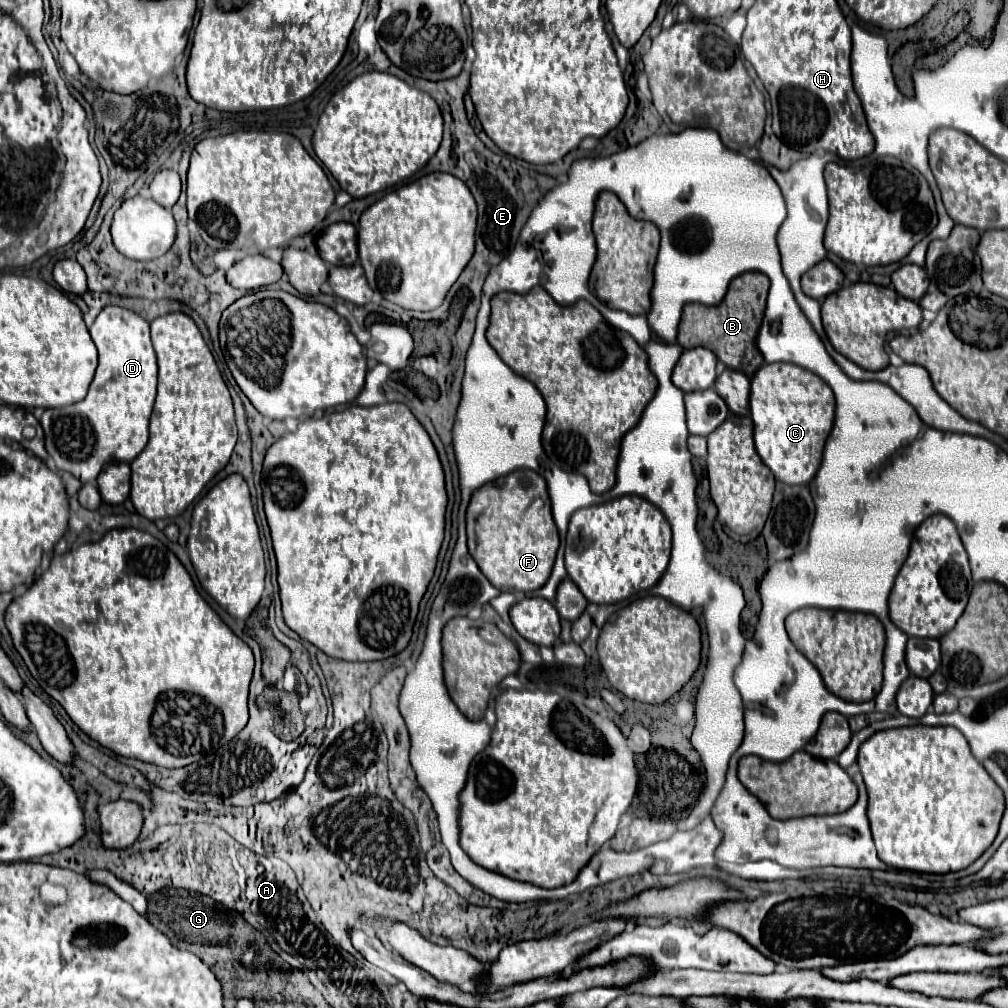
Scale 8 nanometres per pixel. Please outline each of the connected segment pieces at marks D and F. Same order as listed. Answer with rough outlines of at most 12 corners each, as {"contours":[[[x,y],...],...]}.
{"contours":[[[108,305],[90,325],[88,395],[42,413],[82,483],[134,461],[156,399],[150,323]],[[542,475],[472,495],[470,555],[494,587],[548,581],[560,535]]]}

